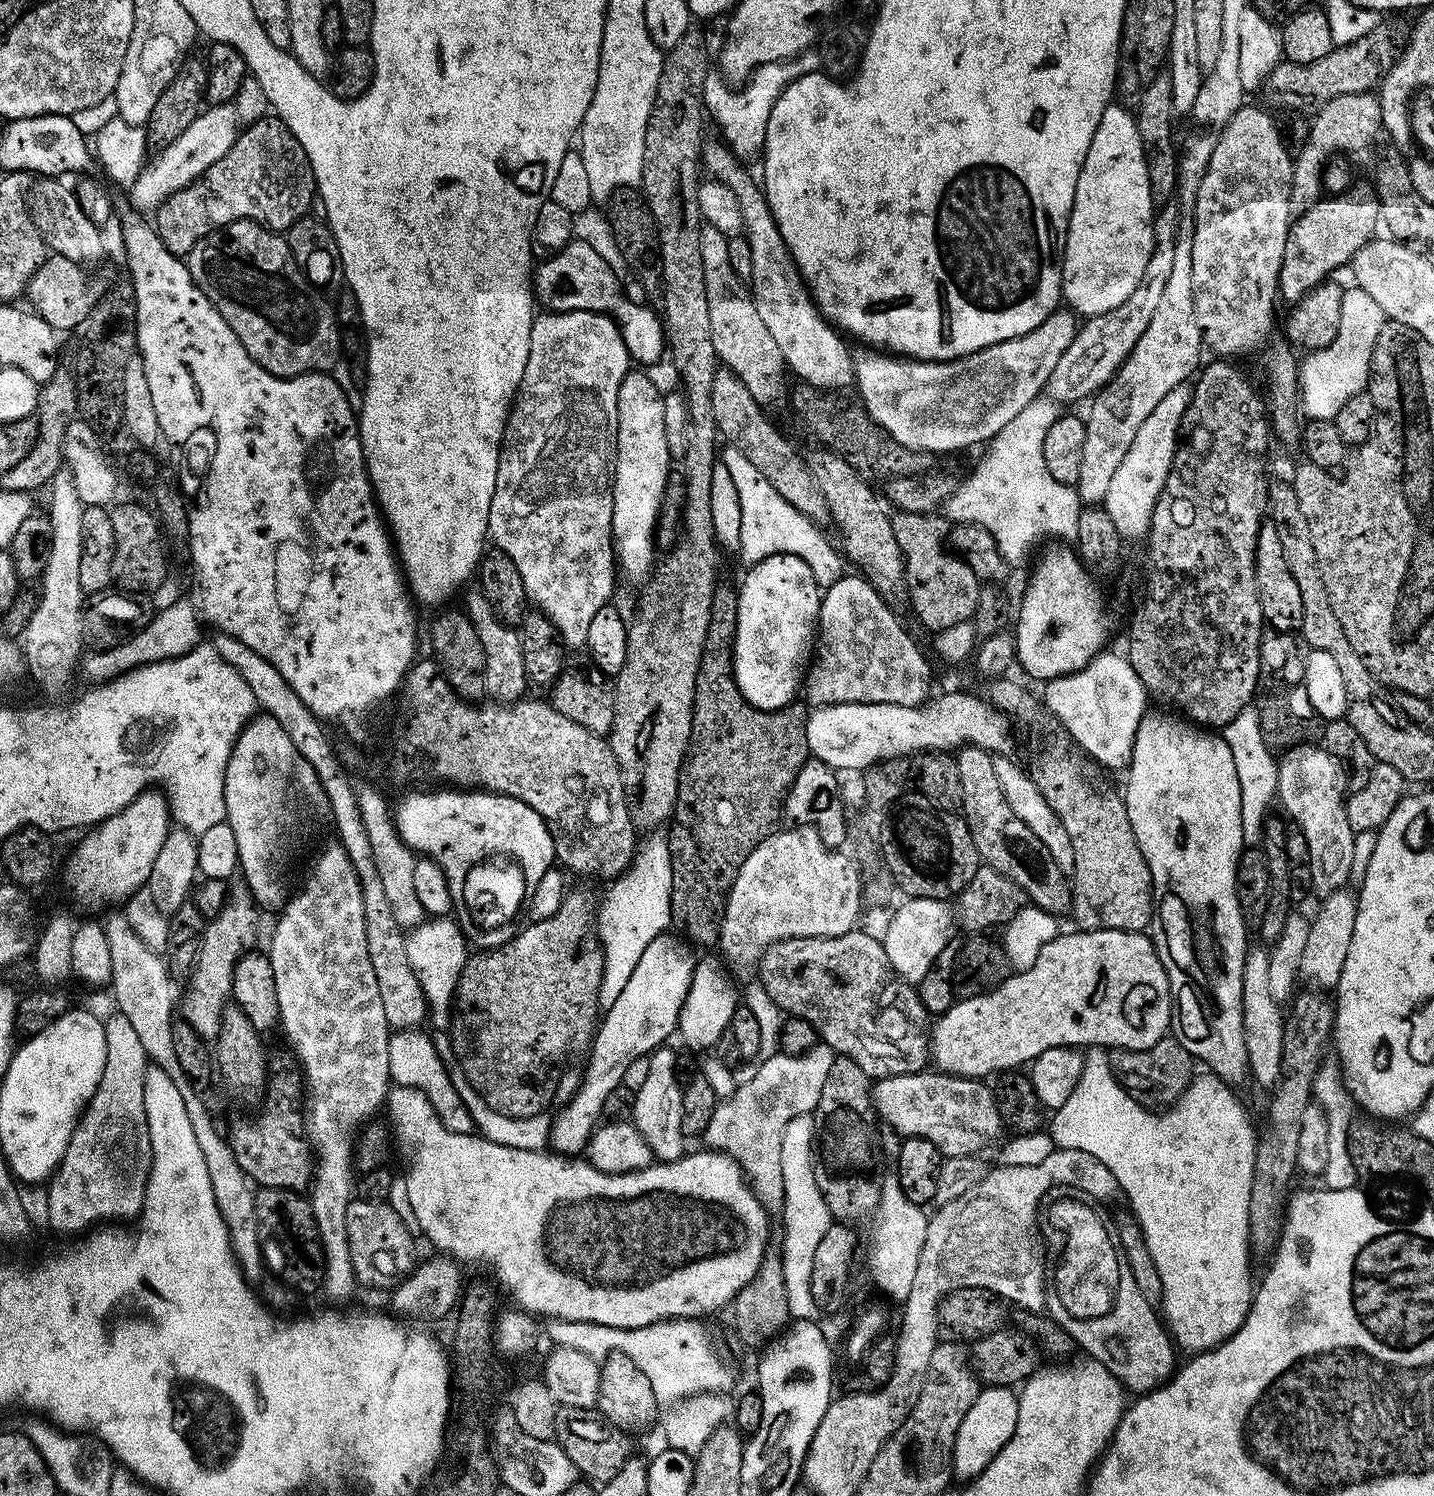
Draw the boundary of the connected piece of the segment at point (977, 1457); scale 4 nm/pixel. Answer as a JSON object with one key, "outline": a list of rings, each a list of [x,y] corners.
{"outline":[[[985,1387],[978,1394],[974,1406],[966,1410],[962,1426],[958,1426],[956,1440],[950,1445],[952,1449],[952,1466],[957,1477],[975,1478],[994,1457],[1006,1446],[1018,1426],[1018,1396],[1012,1388]]]}

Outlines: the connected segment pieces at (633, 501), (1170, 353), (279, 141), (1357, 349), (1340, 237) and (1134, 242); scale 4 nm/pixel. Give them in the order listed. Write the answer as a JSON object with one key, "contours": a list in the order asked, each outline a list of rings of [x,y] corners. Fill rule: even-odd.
{"contours":[[[[629,371],[618,390],[616,473],[612,479],[614,494],[612,539],[618,568],[623,575],[625,572],[630,579],[641,579],[640,581],[643,581],[654,567],[652,552],[654,553],[656,519],[660,513],[662,494],[670,471],[663,421],[666,407],[655,382],[644,372],[647,371]]],[[[1181,215],[1175,238],[1172,271],[1152,320],[1113,379],[1096,392],[1089,403],[1091,406],[1088,416],[1085,415],[1084,418],[1086,439],[1082,465],[1076,483],[1077,492],[1085,505],[1096,506],[1103,503],[1110,481],[1122,464],[1124,456],[1128,454],[1132,440],[1146,417],[1170,390],[1189,381],[1189,377],[1193,377],[1201,365],[1204,343],[1194,311],[1191,273],[1194,224],[1193,215]]],[[[256,120],[249,128],[247,125],[246,130],[241,131],[231,150],[218,158],[218,162],[210,166],[210,170],[203,172],[192,184],[176,189],[161,202],[154,213],[154,227],[166,250],[184,258],[199,240],[239,220],[252,220],[274,232],[283,233],[299,219],[309,215],[308,207],[312,200],[314,204],[316,195],[316,176],[312,172],[310,158],[306,150],[302,150],[298,138],[290,134],[290,130],[281,120]]],[[[1357,286],[1345,289],[1342,317],[1334,341],[1322,350],[1307,353],[1301,363],[1300,406],[1307,419],[1333,421],[1346,400],[1367,389],[1373,346],[1385,322],[1383,310],[1364,290]]],[[[1352,186],[1340,195],[1329,195],[1303,209],[1288,226],[1286,250],[1282,250],[1279,299],[1302,300],[1307,292],[1329,279],[1335,268],[1351,262],[1377,235],[1376,227],[1379,229],[1381,224],[1380,202],[1371,187]]],[[[1113,102],[1102,114],[1102,122],[1098,122],[1098,130],[1094,130],[1090,150],[1086,150],[1086,162],[1078,174],[1072,213],[1068,219],[1068,236],[1064,239],[1060,265],[1062,296],[1066,304],[1068,300],[1067,307],[1084,318],[1106,314],[1125,302],[1142,282],[1146,264],[1155,246],[1149,166],[1144,157],[1136,116],[1126,109],[1123,103]]]]}

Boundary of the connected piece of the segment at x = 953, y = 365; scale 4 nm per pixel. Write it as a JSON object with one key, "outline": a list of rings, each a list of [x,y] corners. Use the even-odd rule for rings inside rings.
{"outline":[[[1071,311],[1051,312],[1046,322],[1030,330],[1027,337],[1036,347],[1036,356],[1030,357],[1028,364],[1024,360],[1018,361],[1016,368],[1012,368],[1010,361],[996,356],[997,346],[986,346],[957,360],[892,358],[885,372],[879,372],[872,365],[870,357],[857,355],[854,376],[857,381],[868,376],[870,383],[880,387],[884,400],[867,405],[866,411],[868,417],[879,424],[892,439],[919,452],[935,453],[936,448],[943,444],[948,452],[960,452],[971,444],[983,445],[993,440],[998,430],[1002,430],[1006,422],[1016,417],[1029,398],[1039,397],[1045,391],[1051,371],[1058,364],[1063,351],[1070,346],[1077,329],[1077,317]],[[1027,368],[1029,372],[1024,373]],[[908,392],[912,395],[909,400]],[[908,404],[912,407],[912,420],[908,420],[904,413]]]}

